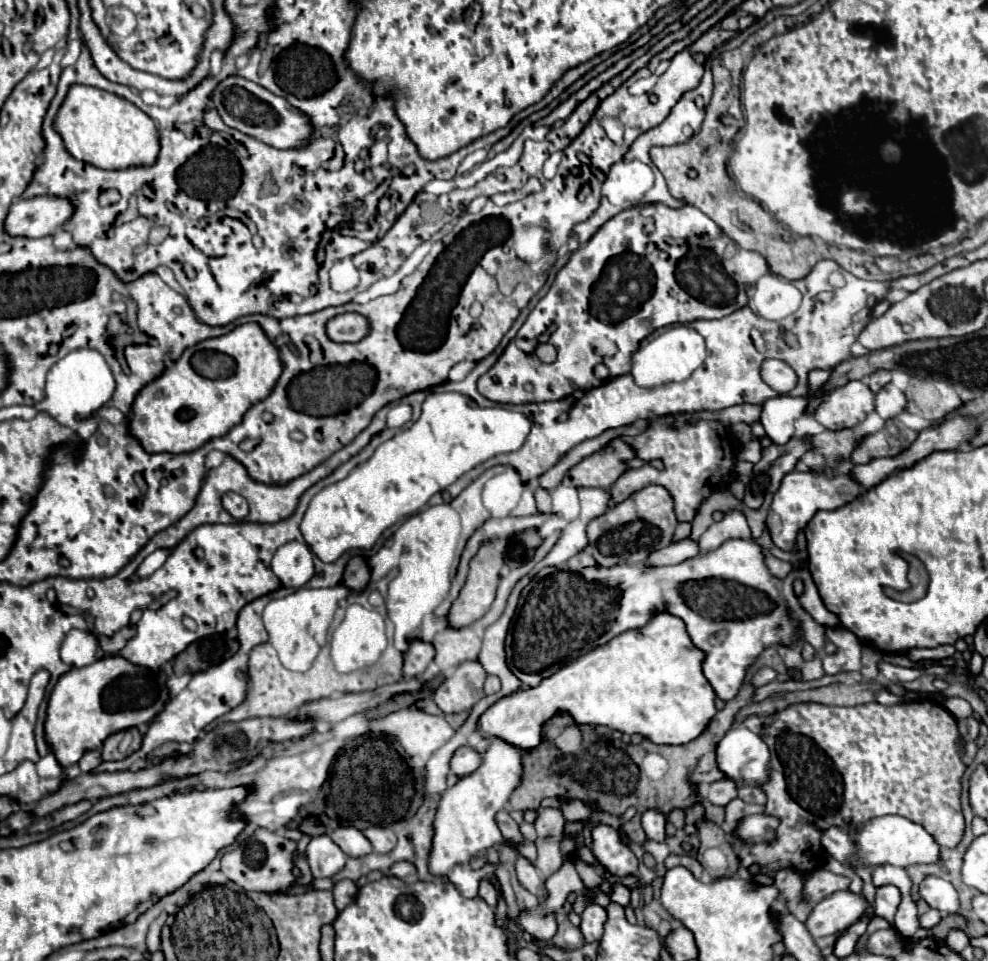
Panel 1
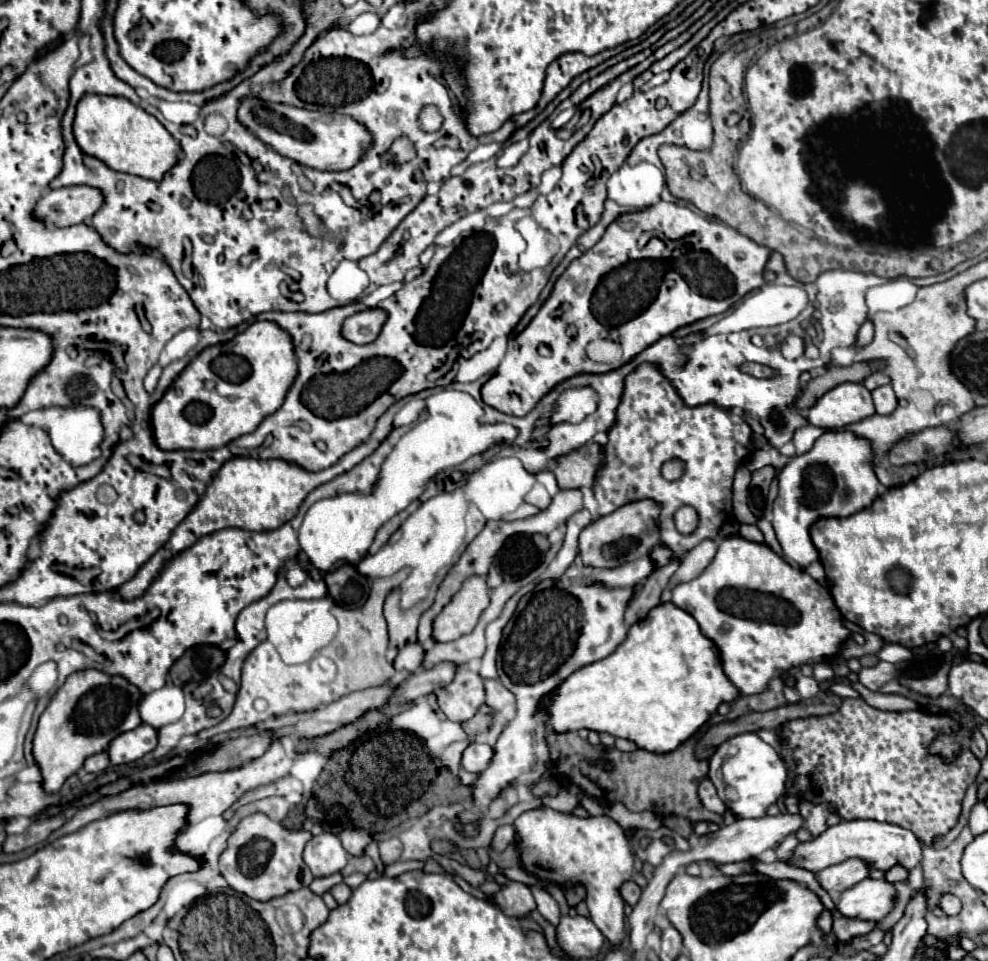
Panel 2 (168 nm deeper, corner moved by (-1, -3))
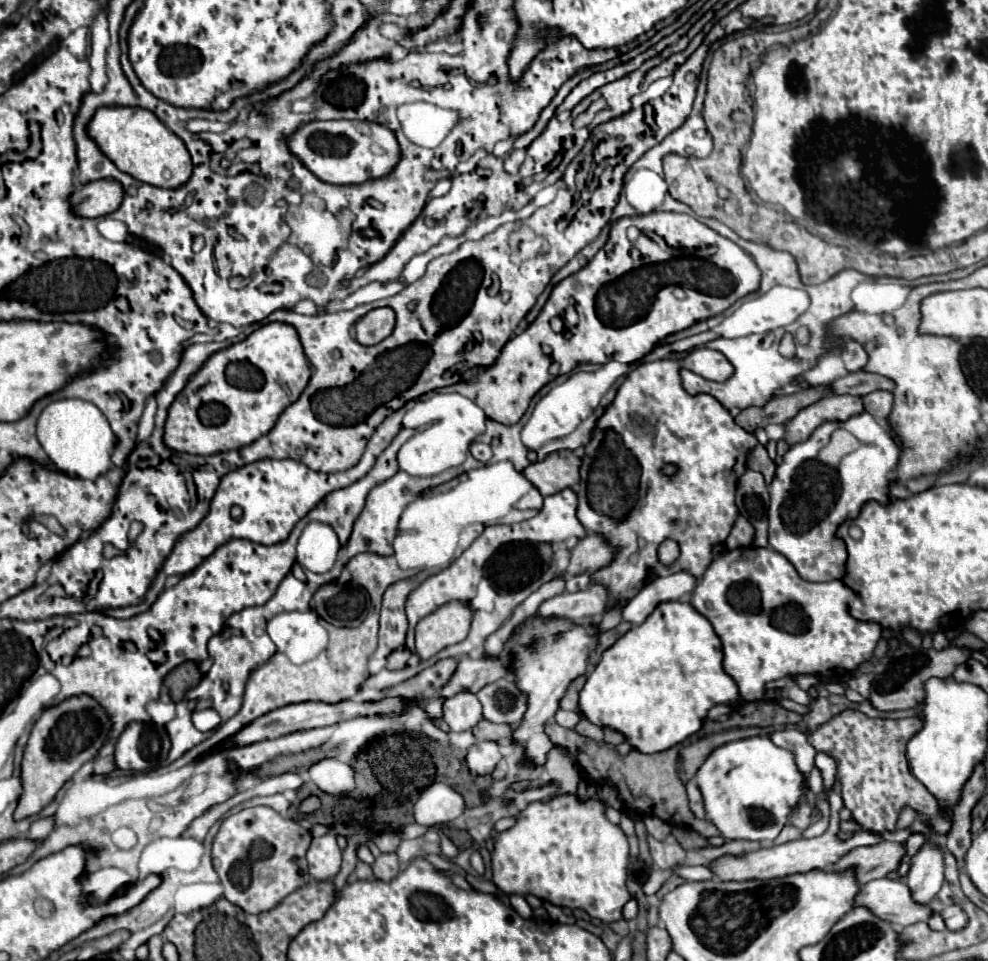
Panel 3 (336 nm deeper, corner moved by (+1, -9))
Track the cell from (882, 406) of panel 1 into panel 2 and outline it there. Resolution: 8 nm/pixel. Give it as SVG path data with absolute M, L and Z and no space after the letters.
M884 385L884 387L874 389L872 391L872 397L874 397L874 405L876 405L876 413L878 415L888 415L898 405L896 395L894 395L894 389L890 385Z

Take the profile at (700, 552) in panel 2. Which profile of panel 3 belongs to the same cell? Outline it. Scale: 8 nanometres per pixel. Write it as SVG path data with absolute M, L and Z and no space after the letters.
M686 571L668 577L658 577L648 585L644 585L632 599L626 601L626 605L622 607L622 621L640 625L656 609L658 603L686 599L688 597L686 593L692 593L694 585L696 579Z

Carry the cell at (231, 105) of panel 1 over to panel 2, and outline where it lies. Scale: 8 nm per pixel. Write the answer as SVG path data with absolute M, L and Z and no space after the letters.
M244 97L238 107L238 123L242 123L252 135L256 135L262 143L266 143L276 153L298 161L300 165L314 167L320 171L336 171L348 169L358 163L366 147L370 145L370 133L354 121L350 115L338 113L320 113L308 111L284 103L262 101L260 97Z

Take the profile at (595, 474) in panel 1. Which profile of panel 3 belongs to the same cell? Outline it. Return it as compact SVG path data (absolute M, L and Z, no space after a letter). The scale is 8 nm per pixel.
M554 451L544 461L536 461L522 471L526 479L546 497L566 487L574 487L580 479L580 459L572 451Z

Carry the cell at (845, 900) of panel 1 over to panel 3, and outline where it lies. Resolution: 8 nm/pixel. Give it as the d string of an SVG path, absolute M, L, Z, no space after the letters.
M888 877L862 885L856 905L866 905L876 917L890 921L896 927L928 921L940 909L936 899L930 903L916 903L902 879L892 881Z

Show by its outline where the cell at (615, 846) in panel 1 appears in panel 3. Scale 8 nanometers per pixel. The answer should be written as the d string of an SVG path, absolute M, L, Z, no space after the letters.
M556 795L550 801L534 801L520 815L514 827L498 833L492 851L492 881L500 891L512 895L536 895L558 907L580 907L594 919L622 919L622 907L632 899L626 882L629 878L629 844L624 831L610 823L606 805L592 797L582 801L578 795Z

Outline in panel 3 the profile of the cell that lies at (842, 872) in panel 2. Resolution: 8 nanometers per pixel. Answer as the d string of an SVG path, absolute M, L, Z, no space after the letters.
M882 841L874 847L854 847L854 851L848 851L834 867L832 871L842 869L856 869L856 877L860 885L866 885L872 879L886 877L890 871L896 871L902 857L906 855L906 847L896 841Z

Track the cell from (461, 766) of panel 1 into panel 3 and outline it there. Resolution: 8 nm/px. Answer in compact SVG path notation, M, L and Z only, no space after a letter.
M480 741L468 749L466 765L474 775L488 775L494 771L496 763L502 759L500 745L494 741Z

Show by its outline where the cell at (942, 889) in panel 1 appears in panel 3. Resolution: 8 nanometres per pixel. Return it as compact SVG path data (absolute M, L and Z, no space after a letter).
M958 905L944 907L940 915L942 915L948 931L960 931L960 929L964 929L966 923L968 923L968 915L966 915Z

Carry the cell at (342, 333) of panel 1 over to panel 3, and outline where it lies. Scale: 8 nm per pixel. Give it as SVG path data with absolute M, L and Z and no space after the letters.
M390 307L372 309L356 321L356 341L362 345L376 345L386 339L394 329L394 311Z

